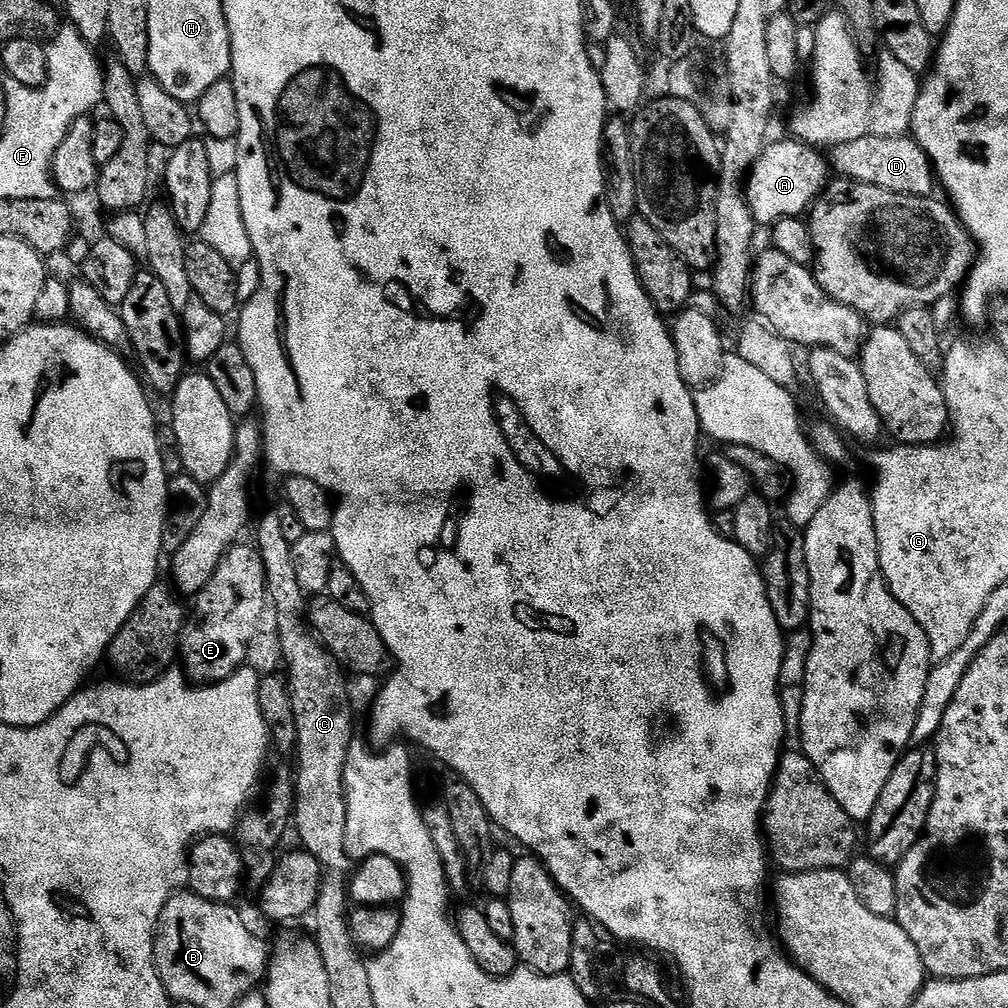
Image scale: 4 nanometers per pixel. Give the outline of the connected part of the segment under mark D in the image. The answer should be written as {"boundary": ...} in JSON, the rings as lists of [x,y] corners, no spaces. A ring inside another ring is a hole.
{"boundary":[[[911,135],[867,136],[854,138],[854,142],[831,145],[830,168],[837,177],[866,182],[870,186],[882,186],[882,190],[894,190],[894,194],[932,196],[938,177],[932,159],[922,150]]]}

